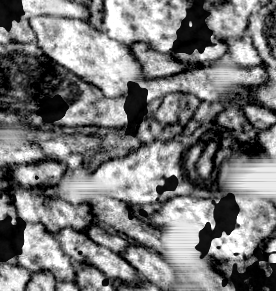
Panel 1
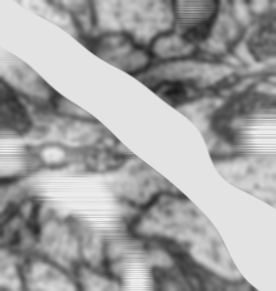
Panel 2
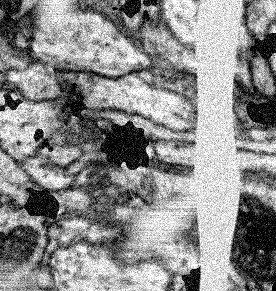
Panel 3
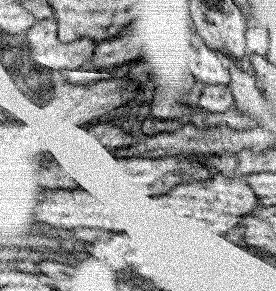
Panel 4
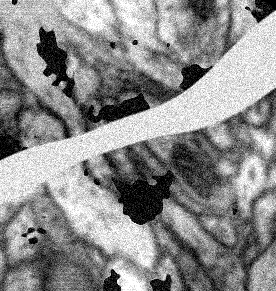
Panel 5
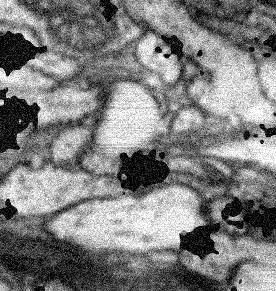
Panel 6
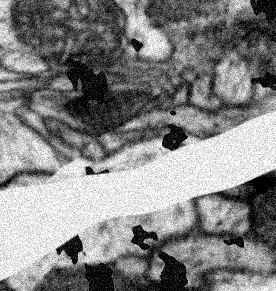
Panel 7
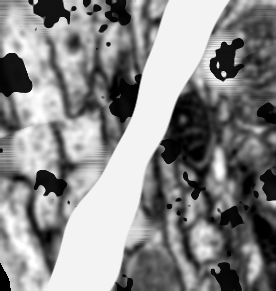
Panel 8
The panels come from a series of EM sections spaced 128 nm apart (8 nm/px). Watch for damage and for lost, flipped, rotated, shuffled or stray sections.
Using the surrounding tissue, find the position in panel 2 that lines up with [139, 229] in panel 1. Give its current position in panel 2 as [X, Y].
[146, 238]

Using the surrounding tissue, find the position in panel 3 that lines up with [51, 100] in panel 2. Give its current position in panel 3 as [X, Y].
[170, 252]

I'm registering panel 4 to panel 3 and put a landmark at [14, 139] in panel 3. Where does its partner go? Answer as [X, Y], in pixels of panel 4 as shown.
[261, 107]

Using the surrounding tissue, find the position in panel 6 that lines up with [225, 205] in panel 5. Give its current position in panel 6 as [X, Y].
[177, 102]

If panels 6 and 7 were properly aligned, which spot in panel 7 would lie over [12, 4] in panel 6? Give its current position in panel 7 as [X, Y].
[25, 34]

